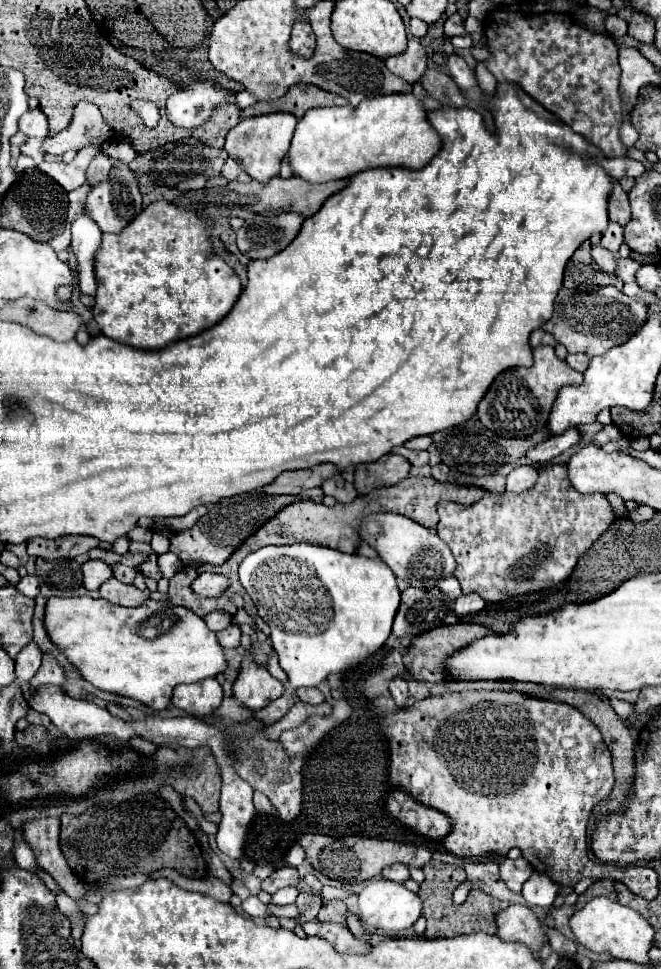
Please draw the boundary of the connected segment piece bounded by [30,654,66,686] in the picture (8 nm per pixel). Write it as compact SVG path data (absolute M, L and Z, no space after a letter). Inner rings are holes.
M46 654L44 656L44 662L38 670L38 674L30 680L32 686L40 686L40 684L56 684L56 686L62 686L64 684L64 670L58 666L58 662L54 660L54 656Z

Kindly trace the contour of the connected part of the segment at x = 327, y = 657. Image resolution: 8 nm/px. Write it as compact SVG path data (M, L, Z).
M316 542L308 544L290 544L290 546L264 546L256 552L252 552L250 556L246 556L246 560L240 564L240 584L244 586L244 590L248 592L248 596L252 598L254 606L258 608L258 616L270 626L272 634L272 646L274 650L278 652L278 658L280 658L280 666L284 668L284 672L288 674L288 680L294 688L300 688L300 686L318 686L320 682L324 682L330 674L342 674L354 666L358 666L362 660L366 660L368 656L372 656L378 648L382 648L382 644L386 642L386 638L390 636L390 630L392 630L392 620L396 616L396 610L398 610L398 604L400 604L400 590L396 586L396 576L394 572L386 566L384 560L380 558L366 558L366 556L360 556L360 554L344 554L344 552L338 552L338 550L332 550L328 546L320 546Z

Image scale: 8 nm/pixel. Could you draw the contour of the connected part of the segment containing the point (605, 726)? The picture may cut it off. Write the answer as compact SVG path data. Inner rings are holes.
M502 680L502 682L470 682L472 688L482 688L482 690L516 690L516 692L522 692L522 694L528 694L528 696L536 696L536 698L546 698L546 700L556 700L556 702L566 702L574 708L578 708L584 716L588 716L596 728L602 732L604 736L604 742L606 746L610 748L612 752L612 762L614 762L614 788L610 792L610 796L600 802L594 812L590 816L590 820L587 826L587 832L593 832L596 825L596 818L602 816L602 814L610 814L610 812L618 812L618 808L622 806L622 802L628 798L630 794L630 786L632 786L632 780L634 780L634 746L636 746L636 734L632 734L628 730L628 726L624 724L624 720L618 718L618 714L612 710L612 706L608 704L608 700L600 698L598 694L588 694L588 692L574 692L574 690L550 690L550 692L542 692L542 686L538 684L522 684L522 682L508 682L508 680Z

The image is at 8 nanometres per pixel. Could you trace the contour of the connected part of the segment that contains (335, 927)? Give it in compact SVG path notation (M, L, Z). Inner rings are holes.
M306 922L306 924L302 924L302 928L308 936L320 936L320 938L328 940L338 952L366 952L370 948L368 942L354 938L352 932L344 924Z

